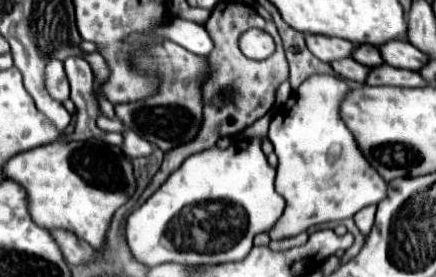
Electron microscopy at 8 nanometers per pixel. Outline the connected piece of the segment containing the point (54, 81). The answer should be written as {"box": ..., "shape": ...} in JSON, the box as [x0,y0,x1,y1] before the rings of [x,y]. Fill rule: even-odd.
{"box":[46,58,70,102],"shape":[[[52,58],[48,64],[46,64],[46,88],[50,92],[50,96],[58,102],[64,102],[68,100],[70,96],[70,86],[68,86],[68,78],[64,74],[64,66],[60,60]]]}

